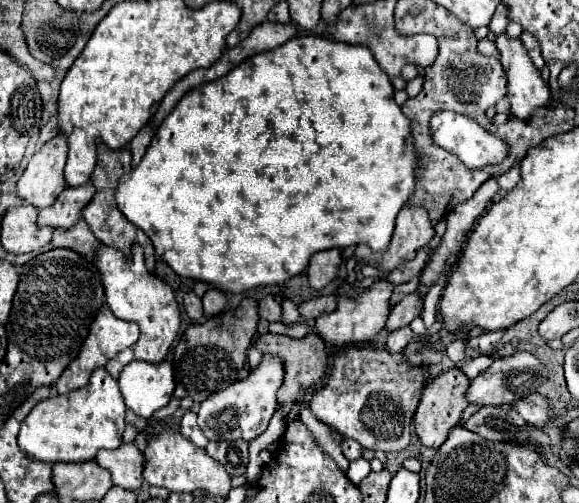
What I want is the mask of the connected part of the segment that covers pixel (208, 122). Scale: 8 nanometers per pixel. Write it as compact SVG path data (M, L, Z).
M295 36L275 50L243 60L227 76L189 90L157 128L157 134L153 136L143 160L129 174L121 176L115 200L127 220L139 226L151 238L155 252L179 276L213 284L223 292L245 292L261 284L287 282L289 278L301 274L307 268L309 258L321 250L349 248L361 242L369 244L375 252L385 250L395 230L397 212L413 194L415 164L417 156L413 150L409 120L393 102L391 80L377 66L369 48L317 36Z

